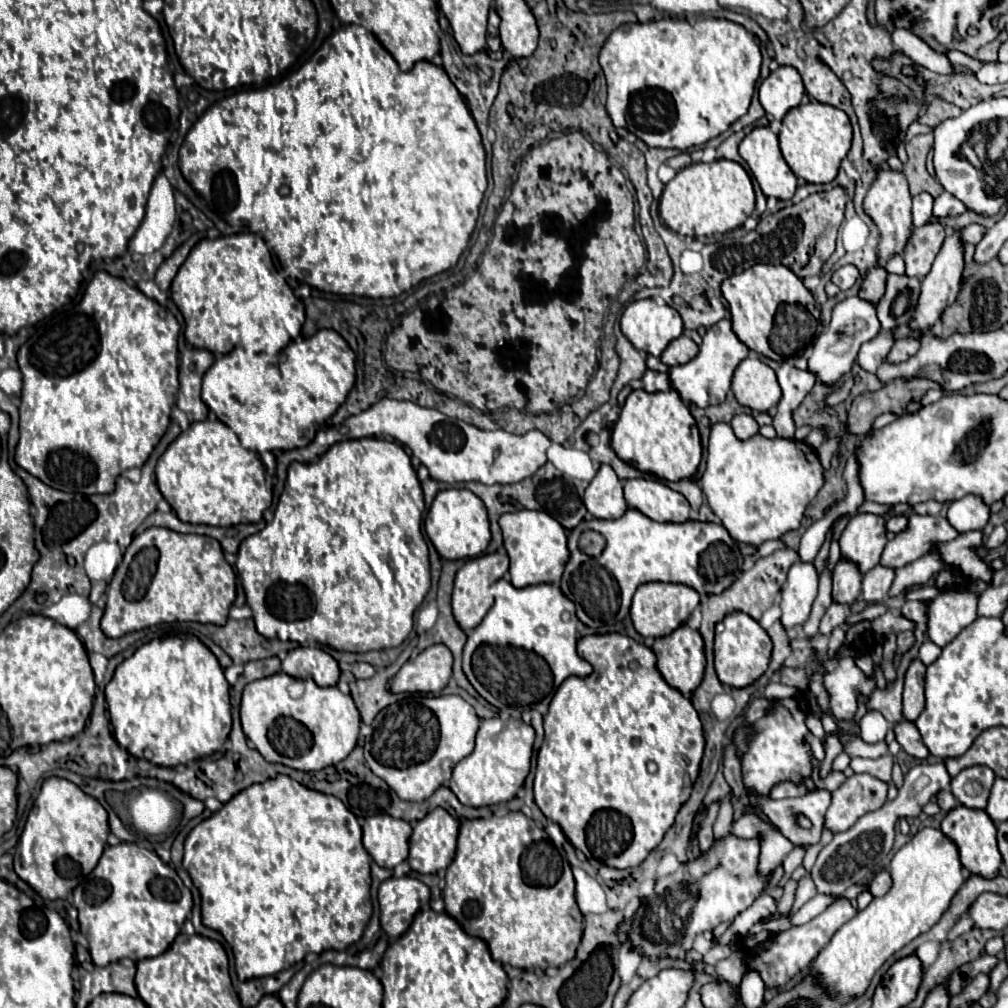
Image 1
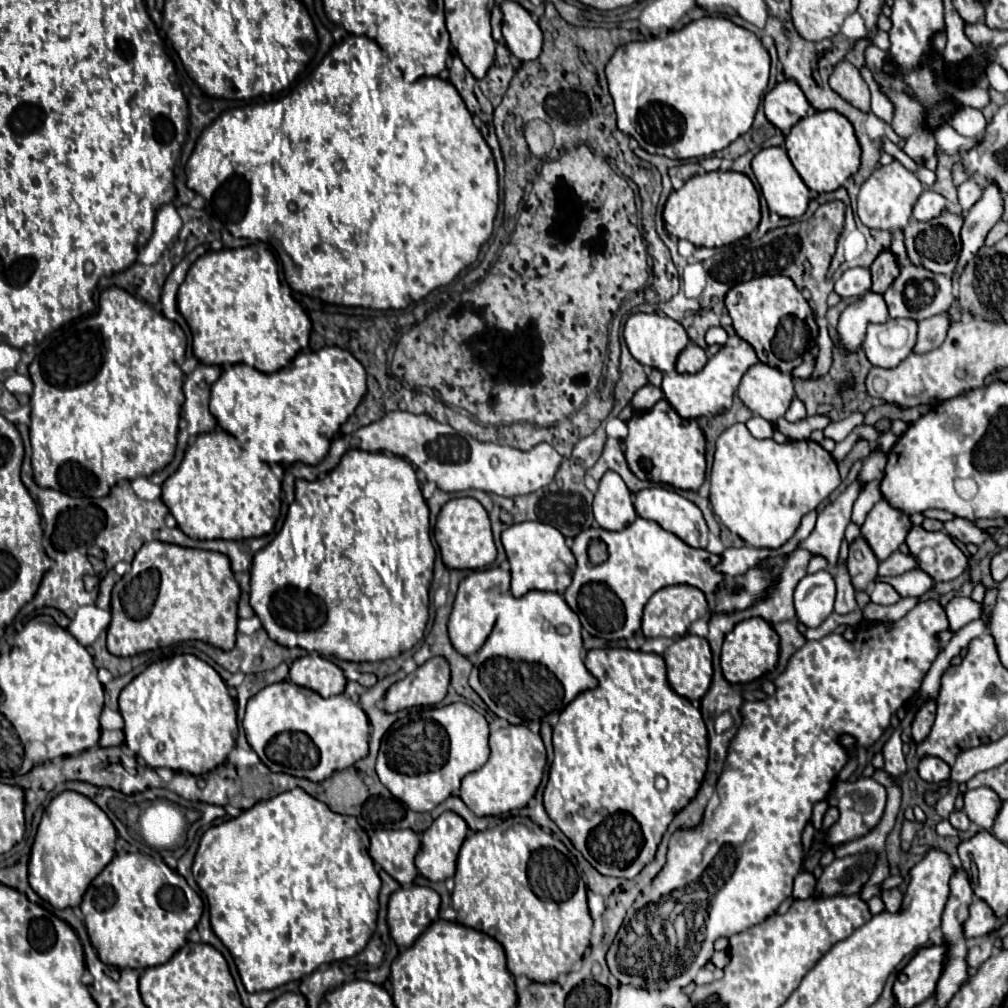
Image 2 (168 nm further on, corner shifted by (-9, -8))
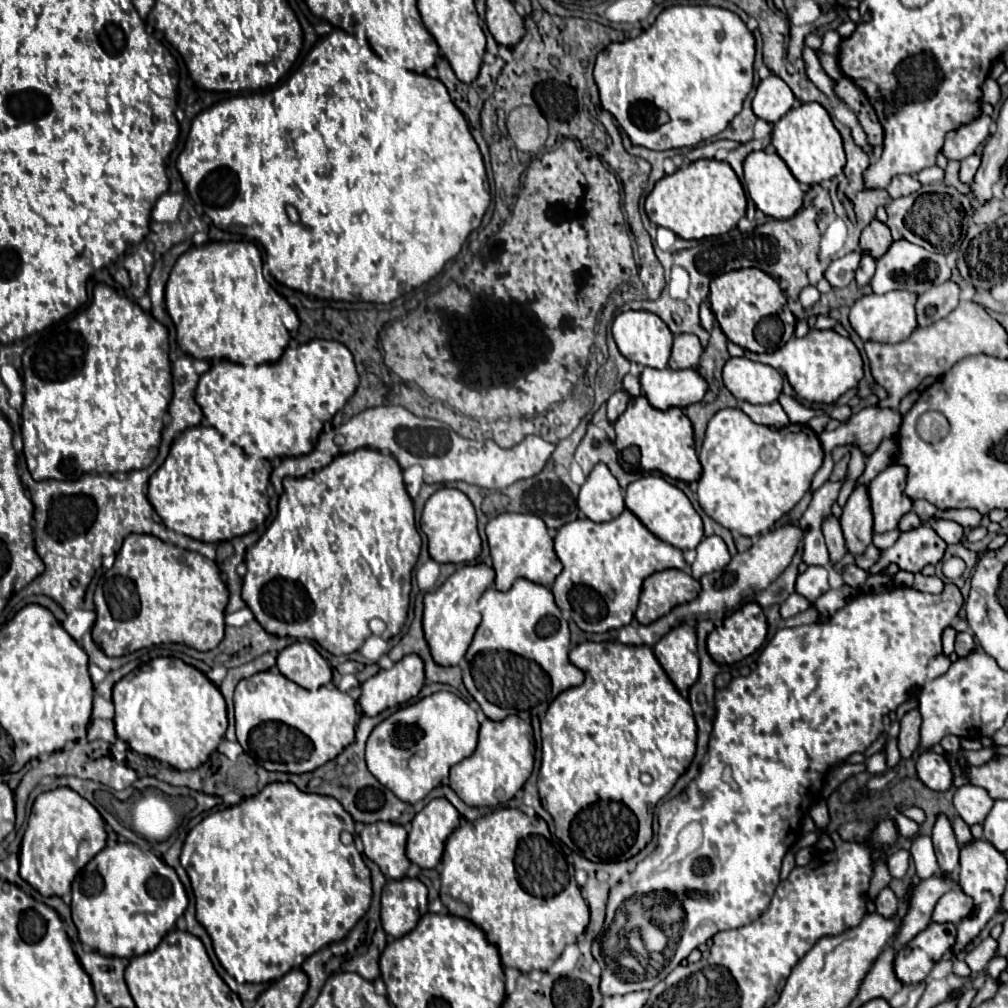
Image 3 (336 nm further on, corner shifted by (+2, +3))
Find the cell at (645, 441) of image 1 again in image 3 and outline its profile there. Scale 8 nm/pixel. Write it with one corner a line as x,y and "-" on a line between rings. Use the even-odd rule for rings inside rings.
644,395
634,397
628,401
626,411
618,417
616,425
616,439
614,445
618,451
636,445
640,447
640,467
644,471
660,471
672,479
680,479
686,483
698,481
702,467
694,451
694,433
692,423
684,415
682,409
668,409
658,411
654,409

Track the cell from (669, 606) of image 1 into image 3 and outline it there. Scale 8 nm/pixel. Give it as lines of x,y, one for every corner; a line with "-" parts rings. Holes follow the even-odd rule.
680,569
654,573
642,585
636,619
644,625
652,623
670,613
672,607
696,599
698,593
700,583

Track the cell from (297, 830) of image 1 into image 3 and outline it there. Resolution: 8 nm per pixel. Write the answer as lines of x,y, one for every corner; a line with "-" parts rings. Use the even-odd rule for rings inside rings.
270,783
258,795
248,797
234,807
228,807
224,811
216,811
216,813
208,815
204,821
200,821
188,833
188,837
184,841
184,847
182,847
180,863
186,869
186,873
190,877
190,883
192,883
192,891
194,891
194,897
196,897
196,919
208,931
208,935
212,939
212,945
214,945
214,953
216,953
220,965
239,984
268,983
268,981
280,979
290,969
300,967
310,955
314,955
324,945
334,943
334,941
342,941
350,933
350,929
356,925
356,921
368,911
370,897
372,897
370,871
364,865
364,859
362,859
360,851
356,849
356,845
344,845
340,841
342,831
350,831
351,834
355,834
355,821
344,811
344,807
334,797
304,793
294,783

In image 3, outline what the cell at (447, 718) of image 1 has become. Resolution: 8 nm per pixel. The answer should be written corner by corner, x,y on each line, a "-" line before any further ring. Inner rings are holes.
438,691
398,709
380,725
376,725
366,743
366,763
370,773
398,799
406,803
418,803
434,787
448,779
452,765
474,753
476,743
476,711
454,693

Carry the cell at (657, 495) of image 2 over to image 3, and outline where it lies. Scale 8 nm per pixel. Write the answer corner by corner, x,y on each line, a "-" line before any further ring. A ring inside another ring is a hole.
644,475
644,477
636,479
634,483
630,483
626,489
624,501
626,501
626,507
644,523
644,527
648,527
658,539
662,539
664,543
668,543
680,551
696,549
696,545
704,537
702,519
696,513
696,509
692,507
690,499
678,487
670,485
660,475

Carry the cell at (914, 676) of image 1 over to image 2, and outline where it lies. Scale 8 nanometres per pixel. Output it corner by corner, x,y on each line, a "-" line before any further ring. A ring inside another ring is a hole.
935,698
925,700
923,706
917,710
917,714
915,714
913,722
911,722
911,730
913,730
913,740
915,740
915,742
921,742
921,740
929,734
931,724
933,724
933,720
935,720
935,710
937,710

